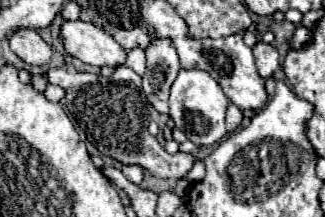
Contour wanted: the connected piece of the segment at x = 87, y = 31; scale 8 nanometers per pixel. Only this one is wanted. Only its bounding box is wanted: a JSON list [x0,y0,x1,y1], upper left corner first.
[62,20,126,66]

